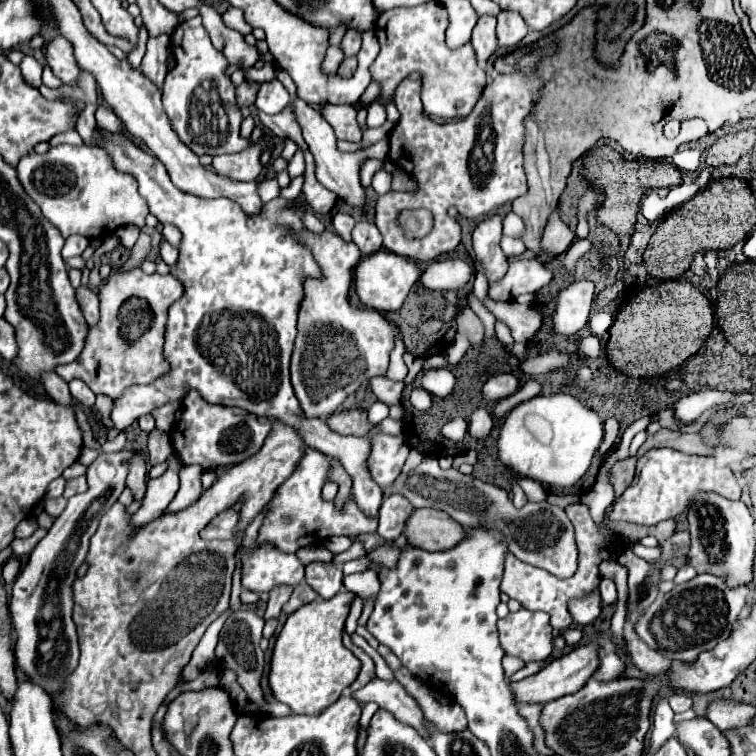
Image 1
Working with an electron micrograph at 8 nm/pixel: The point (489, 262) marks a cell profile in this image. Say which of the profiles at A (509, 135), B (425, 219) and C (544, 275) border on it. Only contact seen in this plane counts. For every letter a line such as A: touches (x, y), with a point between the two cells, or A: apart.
A: touches (484, 217)
B: apart
C: touches (503, 276)

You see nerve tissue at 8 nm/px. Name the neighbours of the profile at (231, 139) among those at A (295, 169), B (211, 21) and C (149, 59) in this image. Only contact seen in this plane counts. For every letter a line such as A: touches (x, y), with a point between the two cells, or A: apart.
A: apart
B: touches (211, 41)
C: touches (168, 43)

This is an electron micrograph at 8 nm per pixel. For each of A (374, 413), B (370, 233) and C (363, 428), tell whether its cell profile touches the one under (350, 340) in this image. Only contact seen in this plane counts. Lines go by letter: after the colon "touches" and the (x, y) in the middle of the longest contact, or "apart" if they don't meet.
A: apart
B: touches (357, 247)
C: touches (332, 412)

